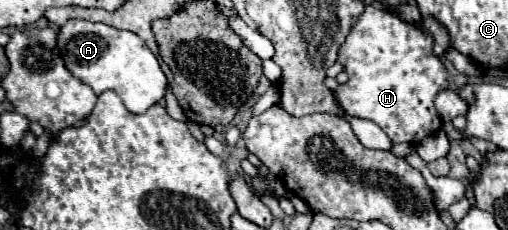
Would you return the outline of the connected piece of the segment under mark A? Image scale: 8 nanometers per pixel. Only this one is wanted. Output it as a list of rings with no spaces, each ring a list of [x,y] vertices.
[[[70,19],[58,31],[58,49],[62,51],[66,69],[76,79],[92,87],[96,95],[114,91],[132,113],[146,113],[166,93],[168,81],[158,59],[132,31],[120,31],[116,27],[84,19]]]

